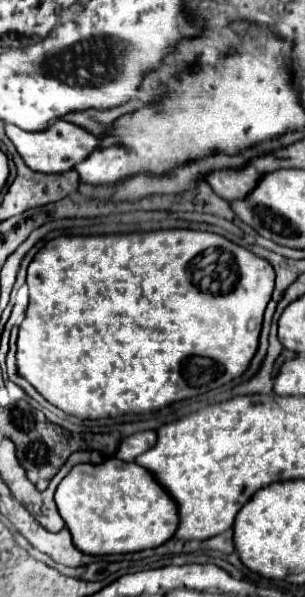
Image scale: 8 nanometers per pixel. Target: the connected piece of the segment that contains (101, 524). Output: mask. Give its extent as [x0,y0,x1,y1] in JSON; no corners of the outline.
[54,457,180,555]

